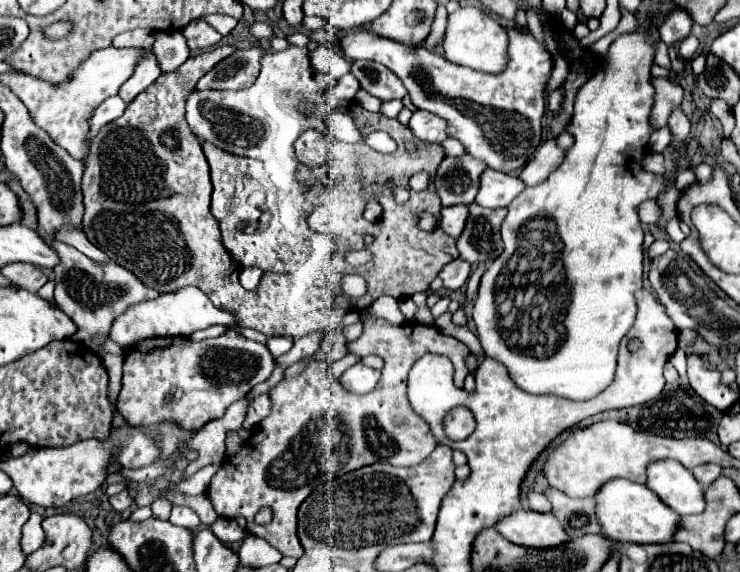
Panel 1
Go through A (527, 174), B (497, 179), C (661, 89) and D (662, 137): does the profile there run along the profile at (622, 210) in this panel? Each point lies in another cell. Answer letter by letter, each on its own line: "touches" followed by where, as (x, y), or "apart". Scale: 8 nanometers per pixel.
A: touches (550, 173)
B: touches (516, 197)
C: touches (652, 104)
D: touches (648, 139)

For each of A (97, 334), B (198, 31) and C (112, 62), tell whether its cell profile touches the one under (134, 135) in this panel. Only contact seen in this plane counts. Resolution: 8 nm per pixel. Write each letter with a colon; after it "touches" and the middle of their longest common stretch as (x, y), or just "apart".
A: touches (135, 276)
B: touches (209, 49)
C: touches (88, 151)

